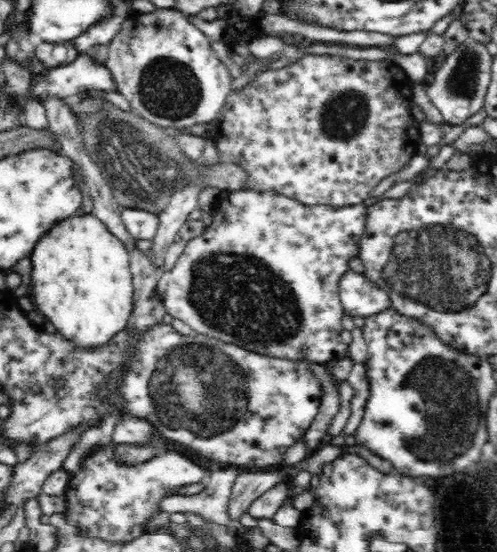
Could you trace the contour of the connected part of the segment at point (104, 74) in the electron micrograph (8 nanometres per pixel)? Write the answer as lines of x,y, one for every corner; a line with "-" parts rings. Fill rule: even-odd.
85,53
79,54
72,63
49,67
44,73
32,78
32,91
37,100
57,95
67,98
91,90
113,92
116,88
105,62
95,61

